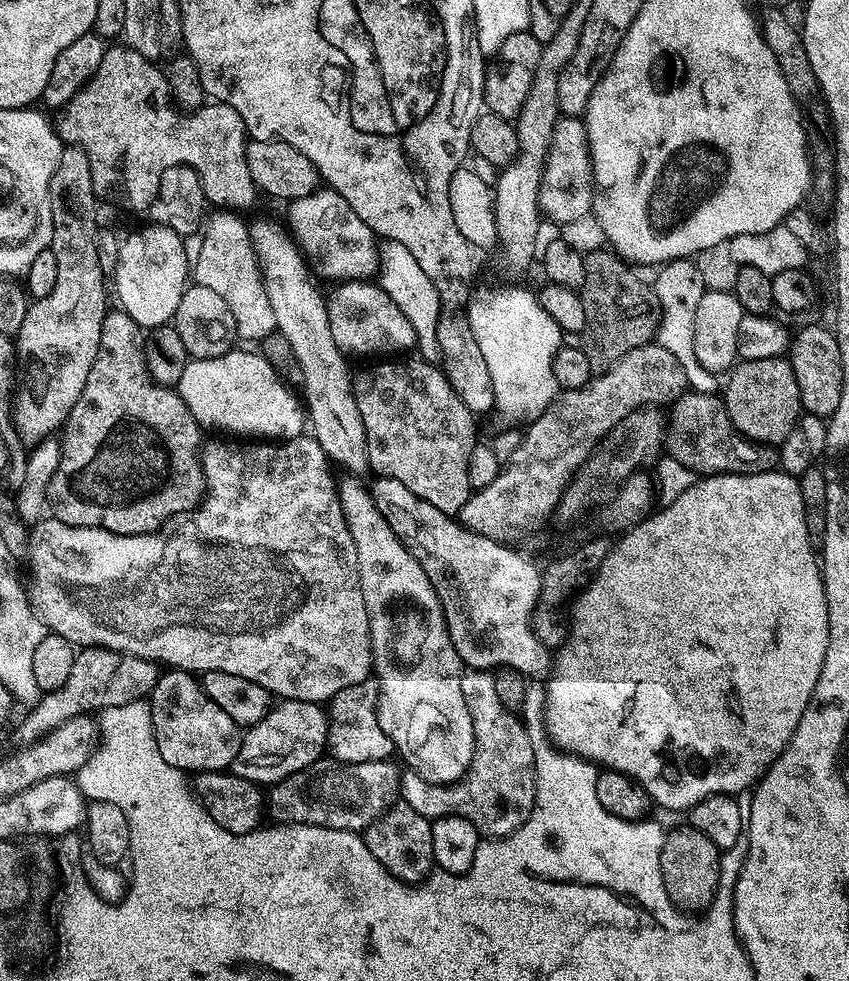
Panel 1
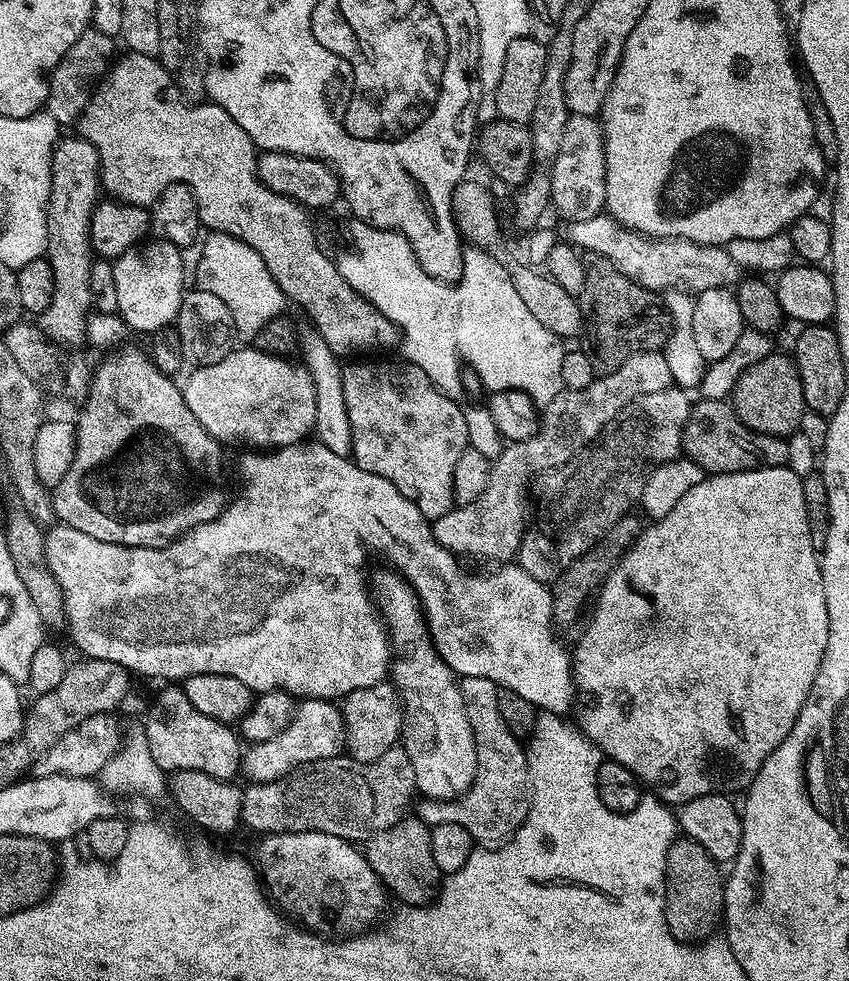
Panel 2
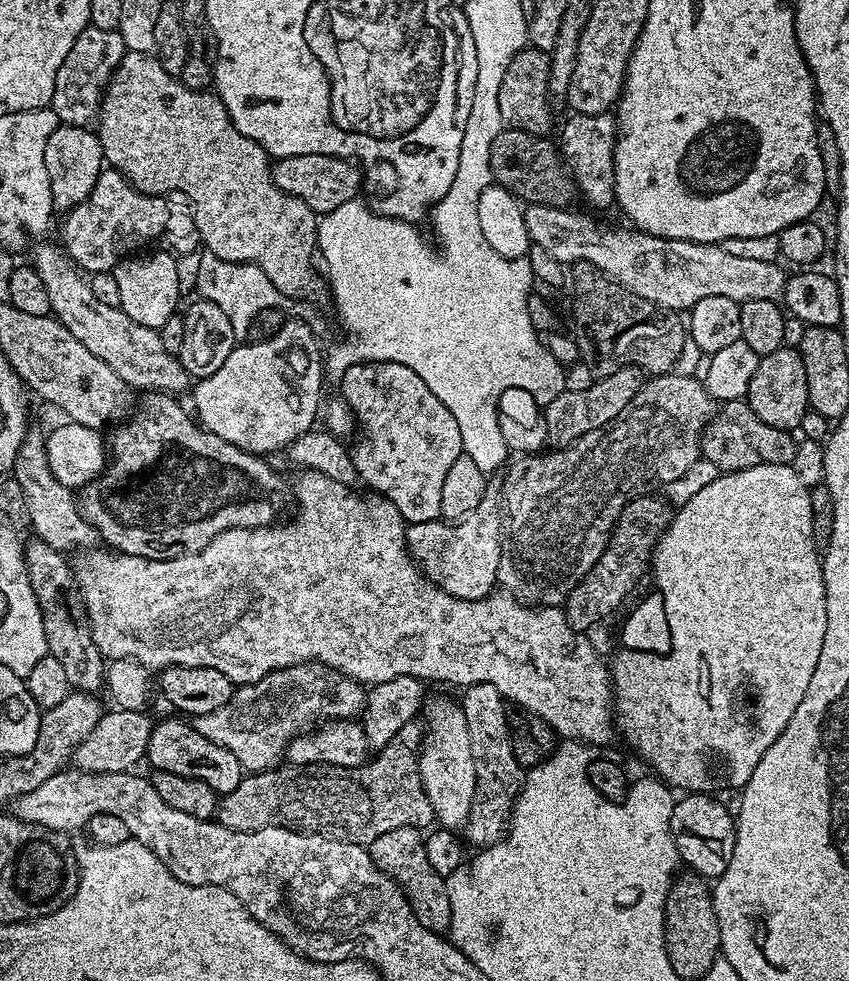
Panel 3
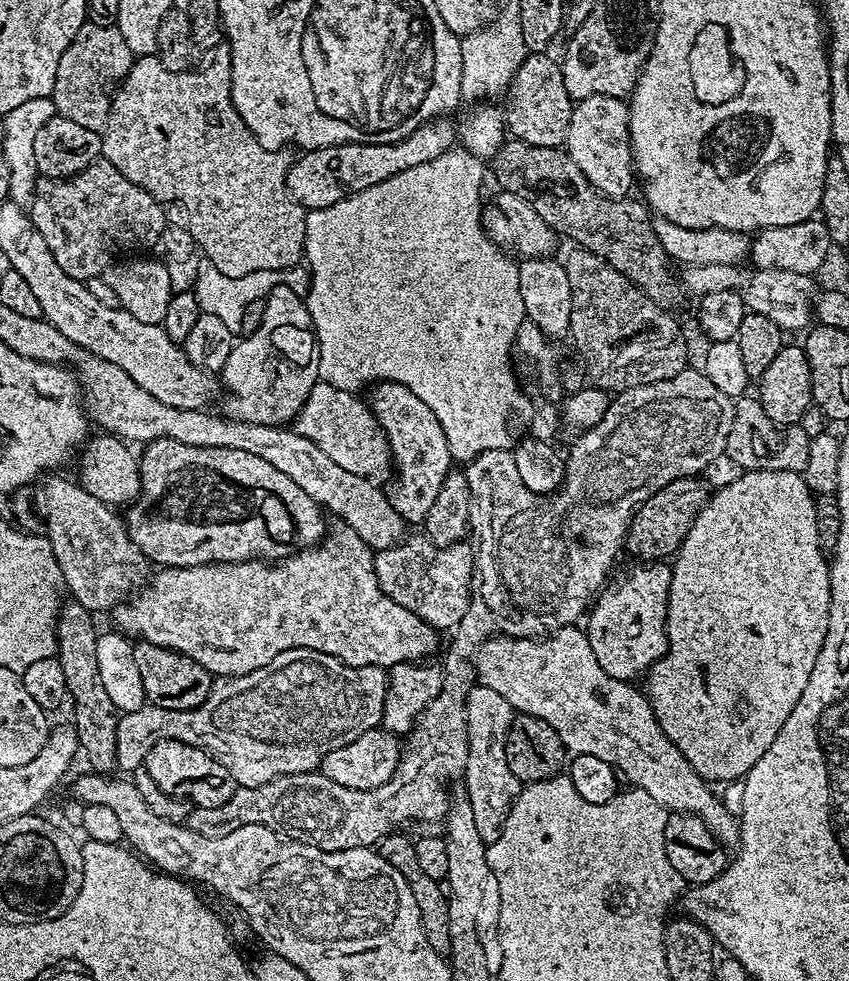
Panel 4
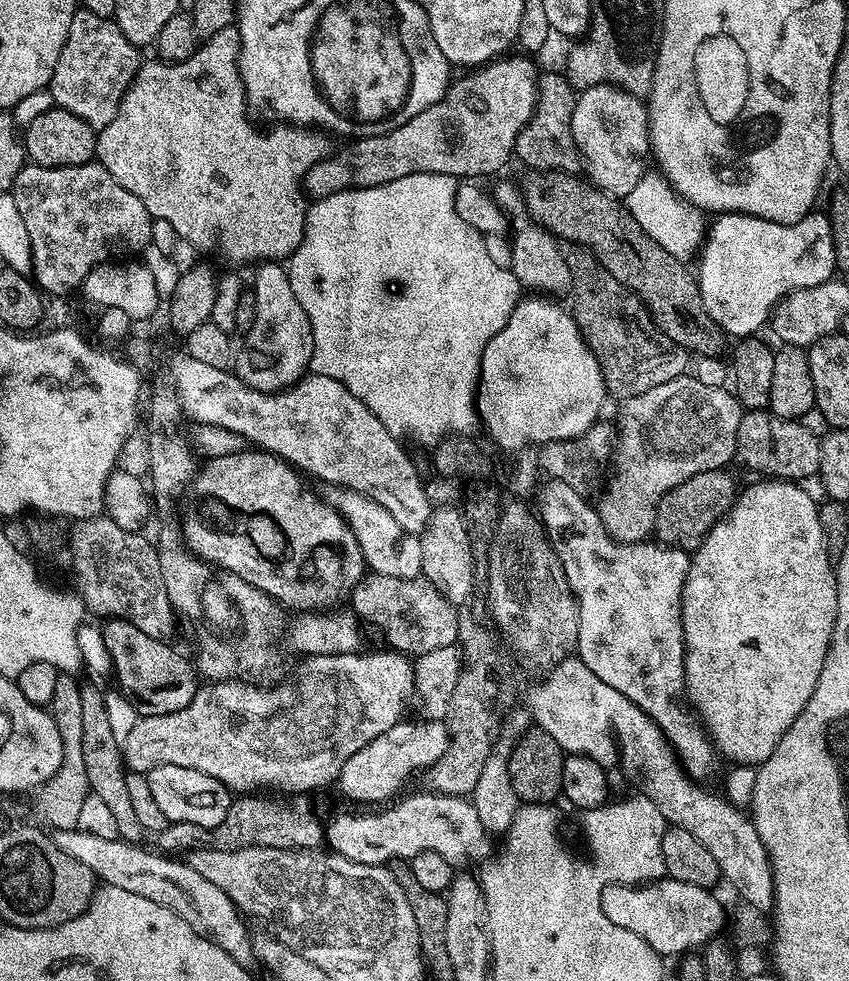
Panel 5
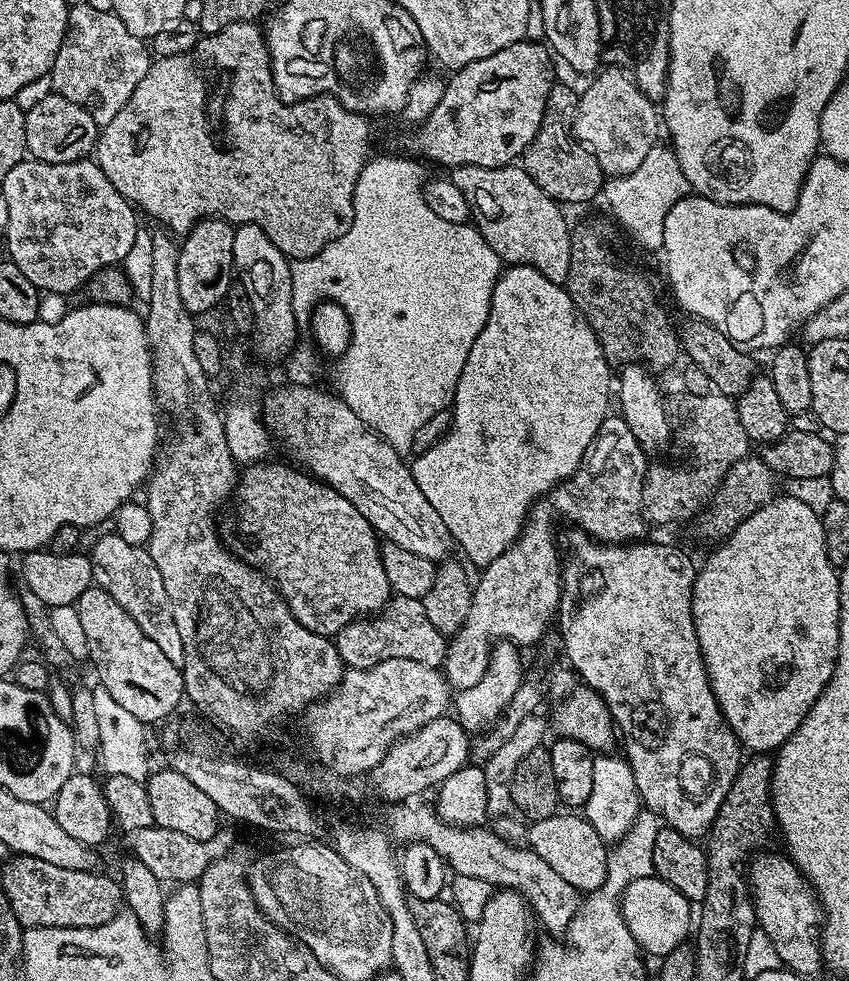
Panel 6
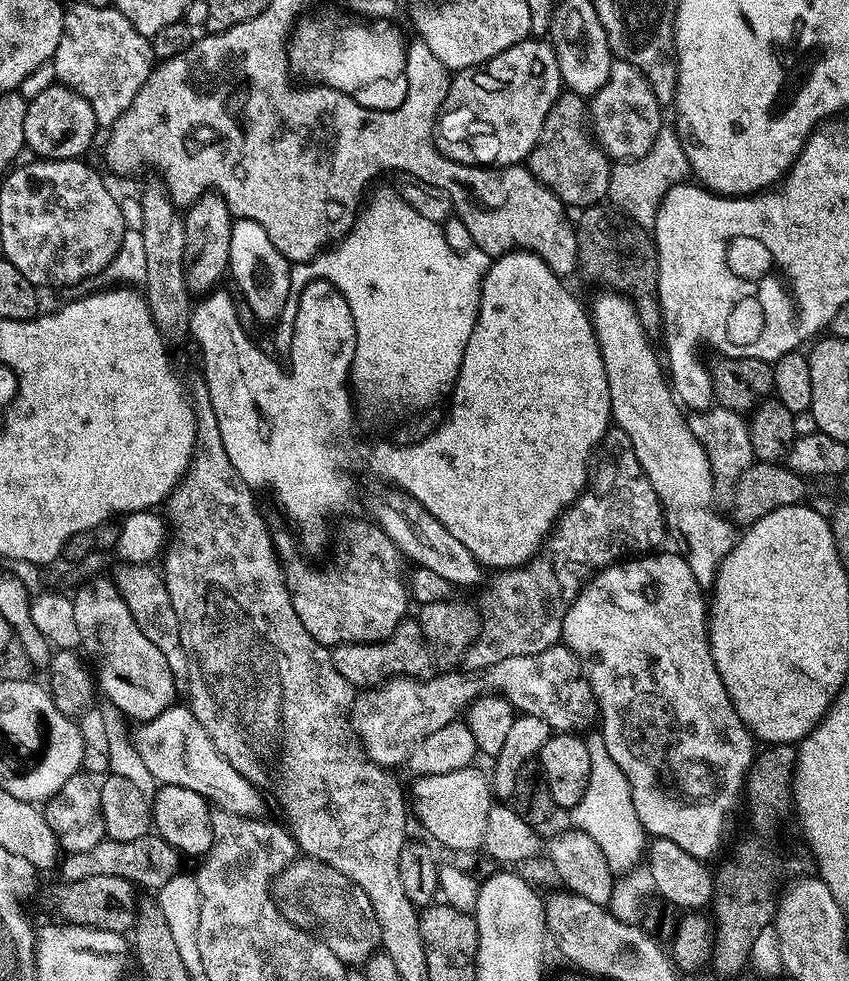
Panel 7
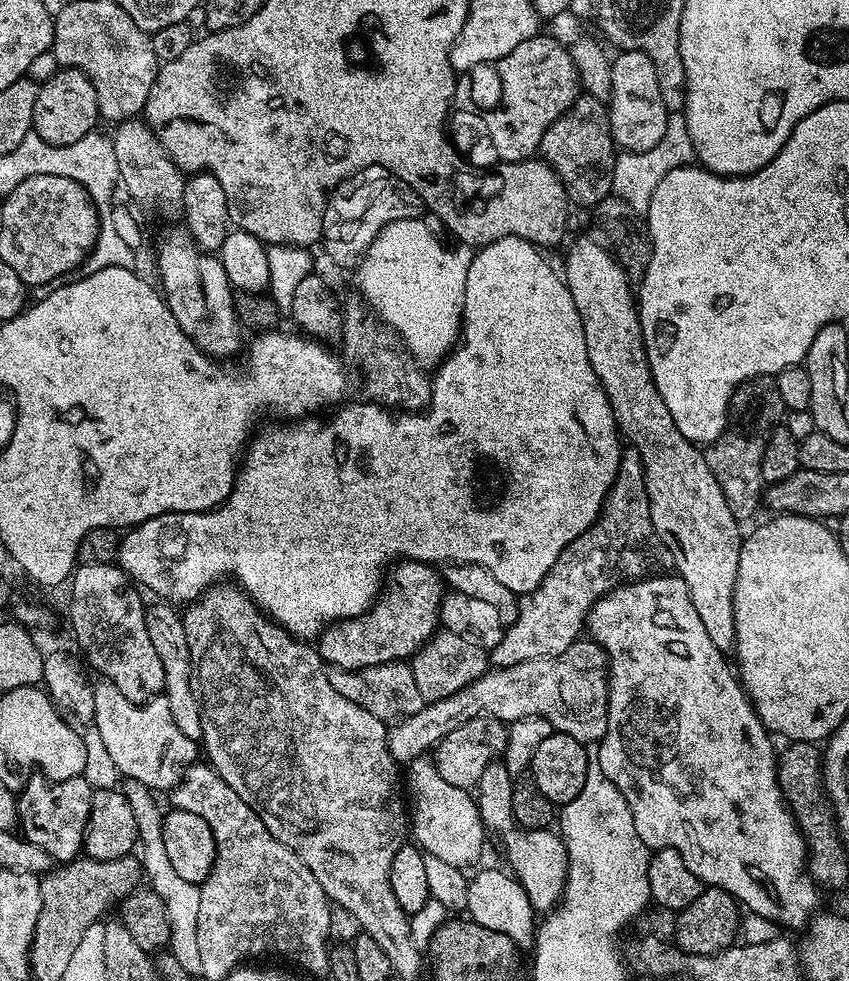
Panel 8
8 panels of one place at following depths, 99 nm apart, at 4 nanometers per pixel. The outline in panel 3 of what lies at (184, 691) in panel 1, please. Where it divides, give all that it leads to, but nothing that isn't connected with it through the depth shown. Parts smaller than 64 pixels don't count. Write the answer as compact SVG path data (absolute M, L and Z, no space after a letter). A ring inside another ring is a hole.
M184 718L176 719L180 720L153 723L146 753L147 763L152 763L151 767L158 772L169 772L178 774L182 778L194 778L198 782L206 782L206 786L210 786L210 790L218 794L227 794L230 790L234 790L234 786L238 786L238 782L246 775L238 758L234 758L230 750L210 742L210 738L206 738L196 729L195 723Z

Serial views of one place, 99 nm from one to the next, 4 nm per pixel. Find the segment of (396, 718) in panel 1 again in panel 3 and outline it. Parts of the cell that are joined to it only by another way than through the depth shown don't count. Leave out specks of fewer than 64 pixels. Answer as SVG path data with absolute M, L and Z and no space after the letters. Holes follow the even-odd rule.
M436 696L427 701L422 708L422 739L418 753L420 761L420 784L424 788L426 798L430 798L430 806L435 823L441 829L460 830L468 821L470 806L474 802L476 789L476 759L472 753L470 730L466 726L466 714L460 709L459 703L447 700L444 696Z

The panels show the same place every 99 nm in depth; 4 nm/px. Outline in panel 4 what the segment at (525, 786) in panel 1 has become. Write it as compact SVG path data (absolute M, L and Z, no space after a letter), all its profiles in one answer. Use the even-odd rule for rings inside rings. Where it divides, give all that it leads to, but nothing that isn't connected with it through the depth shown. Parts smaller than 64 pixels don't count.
M474 686L469 691L465 702L466 726L468 727L468 757L464 767L462 784L465 784L466 795L470 806L474 806L474 823L478 826L478 835L482 837L485 846L498 842L502 834L502 826L506 826L506 818L516 801L516 795L520 793L521 783L510 774L510 766L506 766L506 738L512 725L514 709L498 690L490 690L483 686Z

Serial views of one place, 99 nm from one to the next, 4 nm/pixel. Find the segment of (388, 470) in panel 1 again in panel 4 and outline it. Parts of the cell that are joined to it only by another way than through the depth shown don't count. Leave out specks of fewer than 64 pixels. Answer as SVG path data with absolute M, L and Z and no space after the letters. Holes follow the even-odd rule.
M381 382L371 389L372 413L378 418L388 439L392 452L391 467L396 468L396 481L390 488L390 499L394 510L402 517L405 525L423 525L430 506L437 501L438 490L446 480L448 472L454 468L452 451L446 442L446 434L438 418L426 402L401 384Z

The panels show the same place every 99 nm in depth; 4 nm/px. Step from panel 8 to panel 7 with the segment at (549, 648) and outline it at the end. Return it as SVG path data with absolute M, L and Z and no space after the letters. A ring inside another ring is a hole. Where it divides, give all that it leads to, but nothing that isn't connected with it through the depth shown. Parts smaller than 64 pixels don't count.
M615 426L609 428L609 432L602 436L602 453L604 452L608 461L597 472L595 469L591 473L590 490L580 495L575 504L564 513L555 525L552 535L545 540L544 547L524 567L509 568L497 575L500 577L492 584L492 600L496 603L492 608L492 617L483 621L480 636L463 658L463 663L469 669L489 668L494 666L494 662L502 662L502 658L542 654L542 650L561 643L562 622L566 618L566 610L595 573L621 563L629 555L628 548L633 548L633 553L636 554L652 554L663 545L660 543L666 537L664 515L654 488L650 486L634 454L634 446L630 446L630 437L626 435L626 430Z

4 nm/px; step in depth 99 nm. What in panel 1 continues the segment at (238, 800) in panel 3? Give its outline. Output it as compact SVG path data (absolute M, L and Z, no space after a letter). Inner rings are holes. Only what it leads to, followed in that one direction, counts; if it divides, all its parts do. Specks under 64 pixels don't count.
M321 758L315 760L310 766L290 774L284 780L275 781L271 792L267 795L266 806L272 812L273 821L291 822L294 824L313 824L334 830L363 833L365 828L375 823L382 815L386 805L395 801L400 786L399 767L395 768L388 760L378 762L358 762L357 764L344 764L341 760Z

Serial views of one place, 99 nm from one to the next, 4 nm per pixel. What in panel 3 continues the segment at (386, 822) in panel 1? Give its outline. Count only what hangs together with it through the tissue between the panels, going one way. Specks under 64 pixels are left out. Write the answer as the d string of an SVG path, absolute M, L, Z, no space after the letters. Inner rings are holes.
M402 826L398 830L390 830L386 834L378 834L372 844L367 845L370 858L378 870L382 870L404 892L410 902L410 910L414 910L414 918L426 930L437 934L449 931L452 925L452 907L448 897L448 886L445 877L440 876L426 858L424 845L425 833L418 828Z

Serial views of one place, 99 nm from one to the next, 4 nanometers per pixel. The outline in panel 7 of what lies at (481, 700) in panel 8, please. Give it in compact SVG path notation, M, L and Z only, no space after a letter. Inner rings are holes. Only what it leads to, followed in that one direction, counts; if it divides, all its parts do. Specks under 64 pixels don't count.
M563 642L542 650L542 654L502 658L502 662L494 662L494 666L489 668L449 670L436 675L438 676L429 675L427 678L411 680L394 678L375 690L357 695L356 703L352 705L352 725L356 727L360 741L374 763L389 770L395 769L395 764L403 765L418 746L418 742L422 742L422 738L434 734L434 730L442 730L442 726L457 723L473 704L489 694L499 694L517 713L542 718L542 722L549 724L556 732L580 734L591 729L598 720L596 699L590 690L590 682L580 668L580 659Z

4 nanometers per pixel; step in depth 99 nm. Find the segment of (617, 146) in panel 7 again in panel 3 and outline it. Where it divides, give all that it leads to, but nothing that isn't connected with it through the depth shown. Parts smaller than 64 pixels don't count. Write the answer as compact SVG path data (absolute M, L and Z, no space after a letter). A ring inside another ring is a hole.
M608 112L597 116L569 115L564 129L558 139L558 151L563 163L572 171L576 179L576 188L584 195L588 204L596 208L604 208L615 201L614 190L614 150L616 149L616 121Z

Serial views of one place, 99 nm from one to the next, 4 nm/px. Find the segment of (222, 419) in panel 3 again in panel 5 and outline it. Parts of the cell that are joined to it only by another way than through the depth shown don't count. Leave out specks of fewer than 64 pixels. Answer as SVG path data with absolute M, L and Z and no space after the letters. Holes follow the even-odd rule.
M264 262L256 272L256 281L250 284L250 290L256 295L256 313L250 330L243 337L244 345L239 345L234 356L234 371L245 384L259 392L280 392L297 384L301 376L309 371L312 363L312 347L314 338L310 330L310 318L306 318L306 310L298 306L298 298L294 298L294 290L290 290L290 278L285 265L280 262Z

